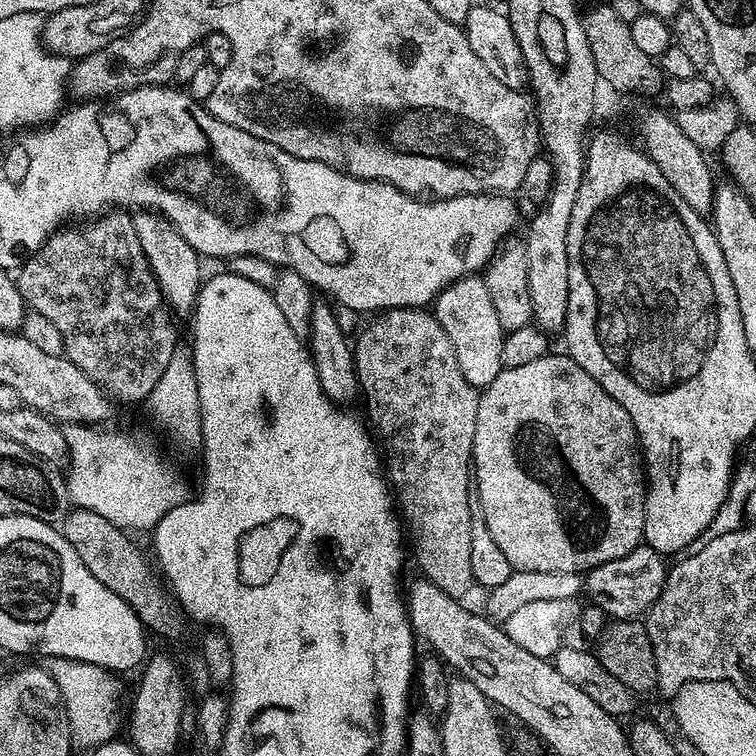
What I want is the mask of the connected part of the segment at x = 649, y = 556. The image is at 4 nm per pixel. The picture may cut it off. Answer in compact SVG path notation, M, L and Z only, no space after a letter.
M641 546L622 558L614 558L614 562L606 562L591 569L586 576L586 596L593 605L604 610L616 604L615 615L622 620L631 620L647 613L652 603L662 594L662 586L666 575L665 557L654 549Z

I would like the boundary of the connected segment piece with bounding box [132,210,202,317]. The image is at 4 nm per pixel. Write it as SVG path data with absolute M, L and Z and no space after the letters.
M140 210L132 216L132 221L134 234L138 234L138 242L142 242L142 254L146 254L146 262L150 262L160 293L164 295L164 303L177 317L191 317L196 306L196 295L200 293L202 283L200 253L193 250L190 242L186 242L186 238L182 238L180 231L164 216L151 210Z

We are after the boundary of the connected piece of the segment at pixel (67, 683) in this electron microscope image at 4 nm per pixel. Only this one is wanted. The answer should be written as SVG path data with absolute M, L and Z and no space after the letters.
M53 659L48 669L49 669L49 672L52 674L52 677L55 678L55 681L58 682L59 692L63 696L64 708L67 710L68 721L71 722L73 741L79 747L80 745L82 745L82 746L90 746L90 748L97 748L103 744L109 743L117 739L119 732L116 732L116 731L118 731L119 728L121 731L121 728L122 728L122 720L120 724L120 684L118 681L116 681L119 679L117 679L117 677L113 675L111 671L108 671L105 668L100 668L97 665L92 665L84 662L77 662L75 660Z

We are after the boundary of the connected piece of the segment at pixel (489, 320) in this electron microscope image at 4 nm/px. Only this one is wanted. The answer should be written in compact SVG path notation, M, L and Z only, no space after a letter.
M476 274L455 280L449 288L443 288L437 294L434 315L454 345L454 355L458 357L462 378L466 378L466 382L478 390L494 382L494 378L498 378L504 369L502 346L506 333L502 322L498 322L498 314L494 311L490 290L486 290L486 282Z

